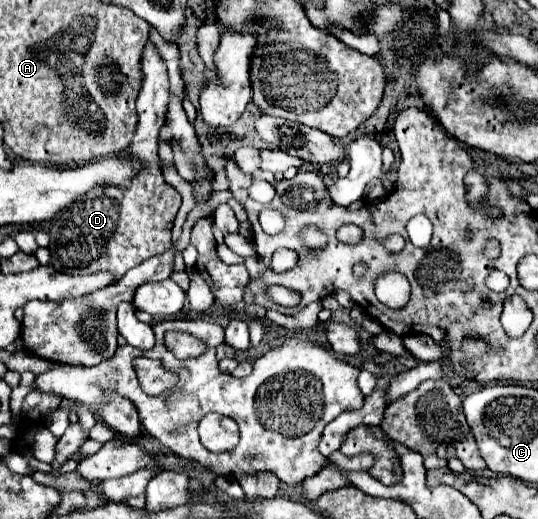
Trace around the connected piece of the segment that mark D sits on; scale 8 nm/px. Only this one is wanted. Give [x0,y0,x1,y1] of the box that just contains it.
[49,40,181,282]

